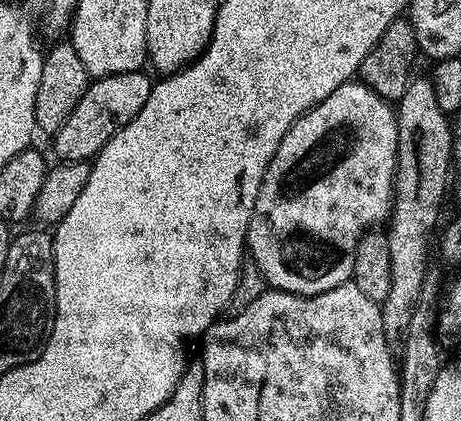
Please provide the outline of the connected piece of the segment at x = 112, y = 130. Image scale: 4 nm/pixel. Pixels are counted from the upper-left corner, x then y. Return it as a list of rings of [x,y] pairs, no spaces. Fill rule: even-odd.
[[[147,72],[123,73],[122,75],[110,75],[109,77],[97,77],[89,84],[87,91],[78,101],[78,107],[70,113],[70,119],[62,123],[62,127],[54,135],[56,141],[56,153],[59,160],[64,163],[78,161],[91,162],[97,153],[110,143],[110,139],[119,129],[129,125],[146,107],[146,99],[150,99],[153,78],[147,77]]]

